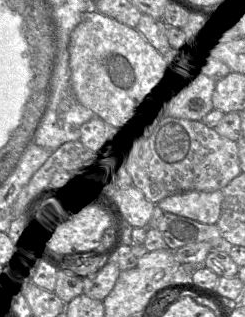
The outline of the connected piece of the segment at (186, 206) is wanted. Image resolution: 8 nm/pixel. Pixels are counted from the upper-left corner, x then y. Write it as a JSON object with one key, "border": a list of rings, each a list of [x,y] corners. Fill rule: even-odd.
{"border":[[[189,191],[161,200],[156,206],[165,212],[184,216],[204,224],[216,224],[221,214],[223,191]]]}

